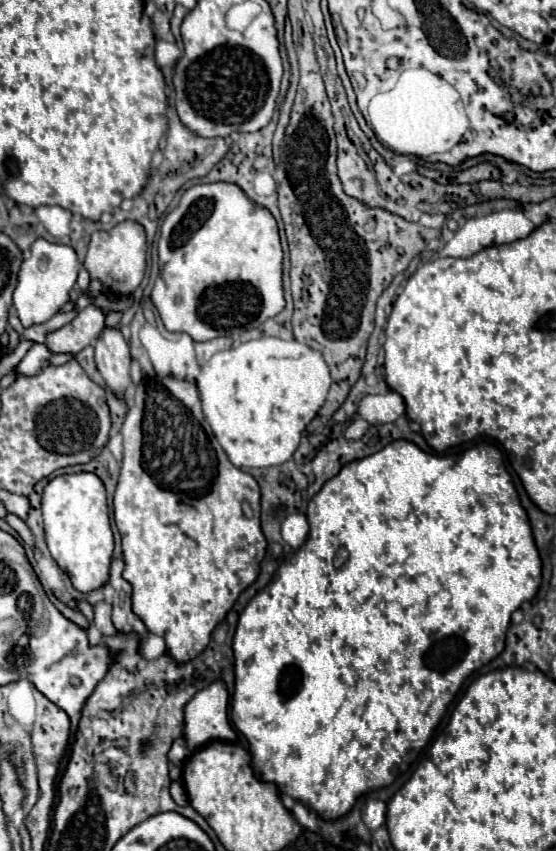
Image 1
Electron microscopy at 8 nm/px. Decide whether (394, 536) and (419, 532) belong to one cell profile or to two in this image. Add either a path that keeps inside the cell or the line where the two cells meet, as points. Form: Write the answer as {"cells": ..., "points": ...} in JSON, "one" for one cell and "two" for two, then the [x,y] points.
{"cells":"one","points":[[407,537]]}

